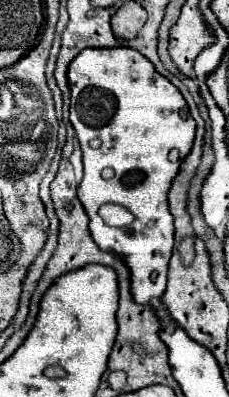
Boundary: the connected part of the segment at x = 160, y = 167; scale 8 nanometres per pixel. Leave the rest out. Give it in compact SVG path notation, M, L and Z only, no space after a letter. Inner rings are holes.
M113 47L113 49L85 49L81 51L69 65L69 71L67 71L67 77L69 77L69 87L71 87L71 123L73 123L73 129L79 137L79 145L81 145L81 151L83 151L83 167L85 167L85 175L83 175L83 181L79 183L79 189L77 189L77 197L79 201L83 203L91 223L89 223L89 229L91 229L91 235L93 235L93 241L103 249L103 251L109 251L117 257L121 257L127 265L129 265L129 271L131 271L131 293L133 293L133 299L137 303L149 303L151 297L161 297L165 293L165 287L167 287L167 263L169 263L169 257L171 257L171 249L173 249L173 233L175 233L175 227L173 227L173 215L169 213L169 205L167 205L167 193L171 189L171 181L177 177L179 173L179 167L183 163L183 159L189 155L191 147L193 147L193 139L195 139L195 119L191 117L189 113L189 107L183 99L183 95L179 93L179 89L165 77L161 77L153 65L149 61L145 61L145 57L141 57L141 53L137 53L135 49L131 47ZM105 167L113 167L115 169L115 177L105 181L101 177L101 171ZM103 203L119 203L119 205L125 205L137 221L131 223L131 227L107 227L99 215L97 215L97 209L103 205Z

